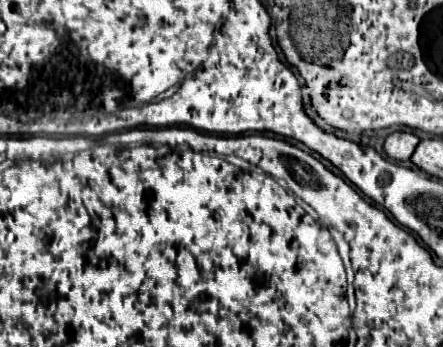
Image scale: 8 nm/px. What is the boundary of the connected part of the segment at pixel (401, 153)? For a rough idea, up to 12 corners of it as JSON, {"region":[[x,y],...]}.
{"region":[[394,131],[384,151],[408,161],[420,139],[410,131]]}

